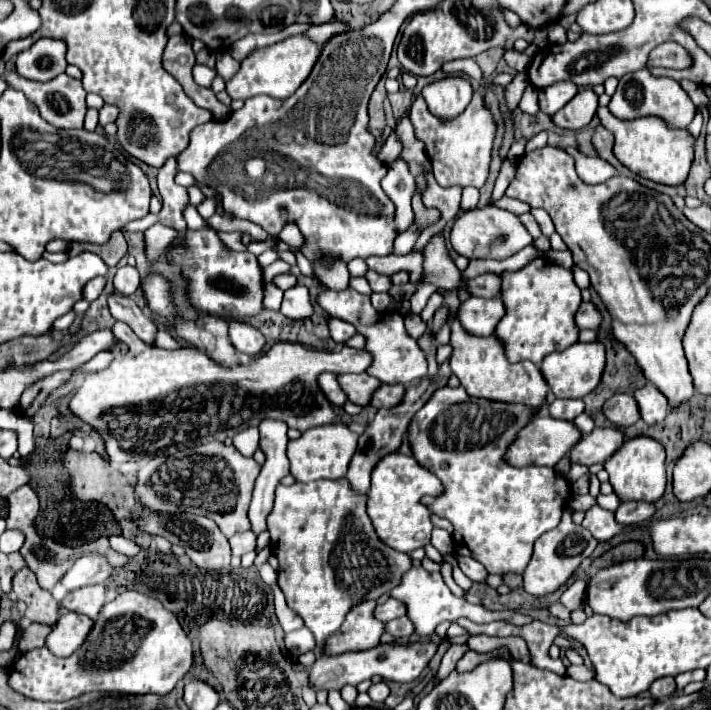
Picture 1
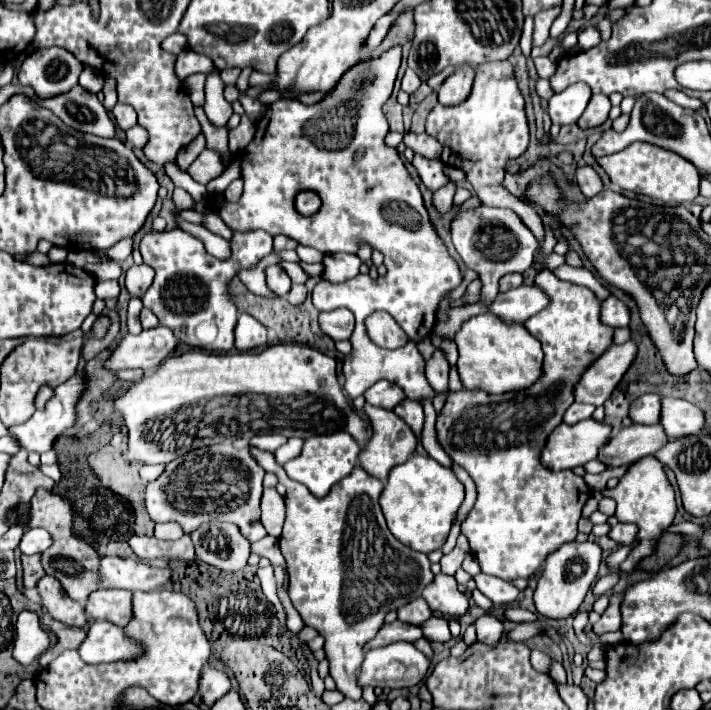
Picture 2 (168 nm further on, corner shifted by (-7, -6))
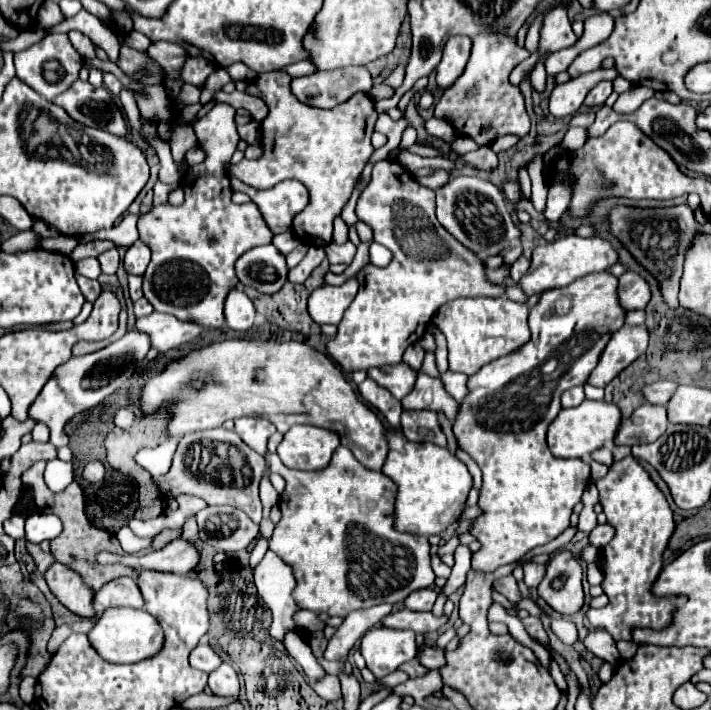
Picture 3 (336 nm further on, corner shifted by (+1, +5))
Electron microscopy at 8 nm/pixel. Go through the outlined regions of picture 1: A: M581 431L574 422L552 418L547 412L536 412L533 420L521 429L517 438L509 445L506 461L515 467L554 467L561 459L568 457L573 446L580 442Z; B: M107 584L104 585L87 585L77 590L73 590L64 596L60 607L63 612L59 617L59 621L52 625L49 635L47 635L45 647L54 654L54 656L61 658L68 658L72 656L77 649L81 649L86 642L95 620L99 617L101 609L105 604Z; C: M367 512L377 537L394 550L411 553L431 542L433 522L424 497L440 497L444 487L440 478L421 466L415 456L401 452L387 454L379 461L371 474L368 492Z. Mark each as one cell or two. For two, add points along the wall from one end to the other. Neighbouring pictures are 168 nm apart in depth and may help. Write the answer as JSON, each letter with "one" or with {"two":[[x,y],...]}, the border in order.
{"A":"one","B":{"two":[[63,611],[70,610],[85,613],[94,620]]},"C":"one"}

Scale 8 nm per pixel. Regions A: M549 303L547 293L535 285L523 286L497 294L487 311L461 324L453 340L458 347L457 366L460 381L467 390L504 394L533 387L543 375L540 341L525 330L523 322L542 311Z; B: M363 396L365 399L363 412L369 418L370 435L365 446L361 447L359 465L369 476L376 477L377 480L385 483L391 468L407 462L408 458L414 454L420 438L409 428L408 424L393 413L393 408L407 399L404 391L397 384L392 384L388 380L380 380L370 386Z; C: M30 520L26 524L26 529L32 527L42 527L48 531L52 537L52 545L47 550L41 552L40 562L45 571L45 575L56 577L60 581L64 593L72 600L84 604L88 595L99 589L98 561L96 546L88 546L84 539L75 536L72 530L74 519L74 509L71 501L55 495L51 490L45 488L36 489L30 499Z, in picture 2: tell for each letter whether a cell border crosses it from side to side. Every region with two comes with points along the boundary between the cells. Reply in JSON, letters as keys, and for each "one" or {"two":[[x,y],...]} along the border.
{"A":{"two":[[486,312],[494,314],[506,324],[522,323]]},"B":{"two":[[365,403],[379,407],[392,411]]},"C":"one"}

